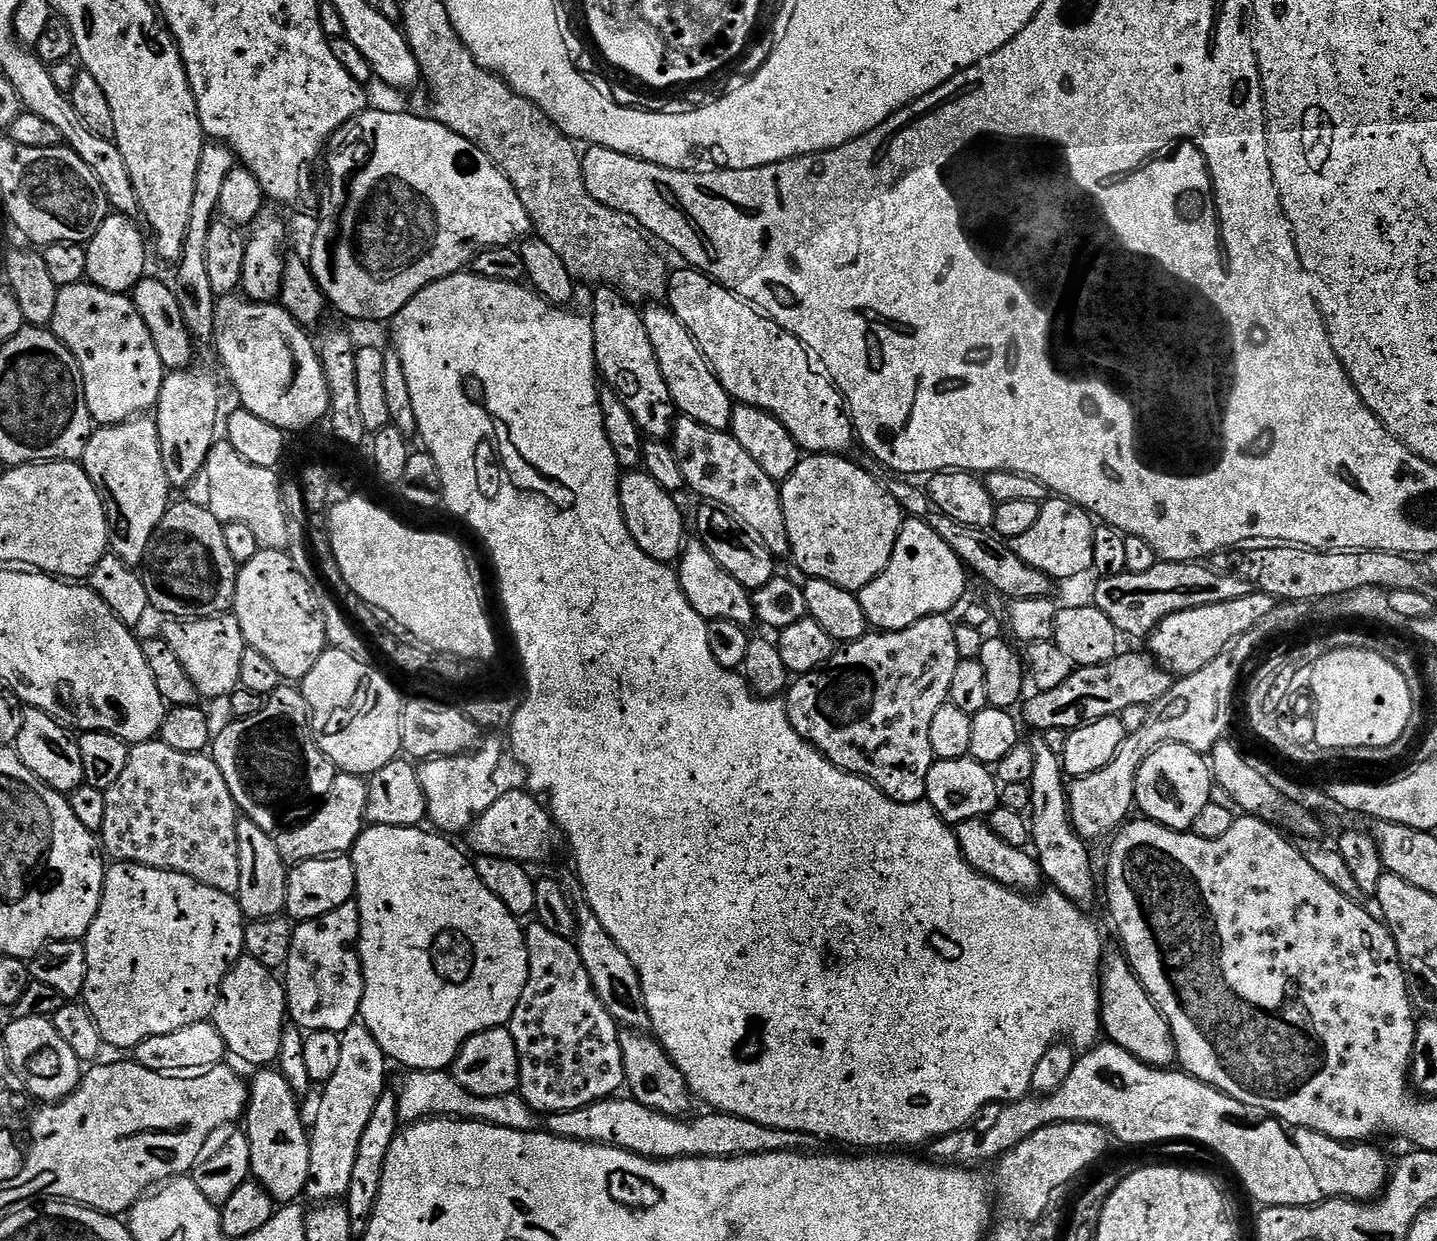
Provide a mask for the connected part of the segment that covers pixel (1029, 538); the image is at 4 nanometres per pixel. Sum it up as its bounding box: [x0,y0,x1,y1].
[1010,498,1094,582]

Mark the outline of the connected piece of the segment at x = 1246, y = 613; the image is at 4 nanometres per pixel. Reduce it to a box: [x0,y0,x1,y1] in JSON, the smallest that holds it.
[1147,590,1277,677]

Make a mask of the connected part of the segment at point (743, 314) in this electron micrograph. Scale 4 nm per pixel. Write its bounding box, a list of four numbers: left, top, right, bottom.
[666,266,854,453]

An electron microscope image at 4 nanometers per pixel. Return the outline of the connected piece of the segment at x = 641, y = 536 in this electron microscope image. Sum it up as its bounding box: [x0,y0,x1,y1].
[620,470,686,564]

